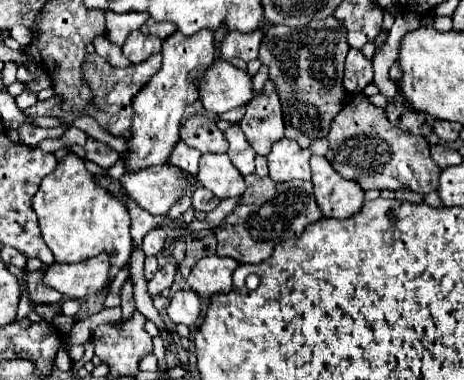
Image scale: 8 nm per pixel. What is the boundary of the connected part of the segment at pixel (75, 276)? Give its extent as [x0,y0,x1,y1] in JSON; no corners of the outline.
[43,253,109,299]

